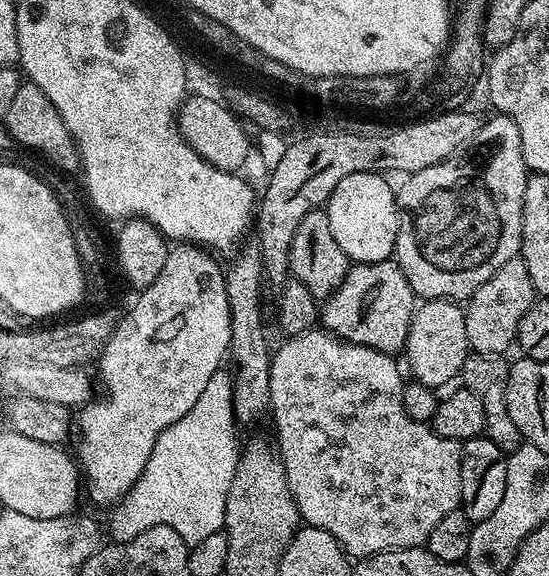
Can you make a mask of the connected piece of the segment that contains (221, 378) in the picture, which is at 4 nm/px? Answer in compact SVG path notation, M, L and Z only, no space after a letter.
M220 369L208 381L204 393L200 393L200 401L180 417L156 441L152 453L148 457L148 463L144 465L144 471L132 489L122 500L109 512L110 536L115 543L132 541L144 529L152 525L168 525L180 533L182 540L187 545L193 545L204 541L204 537L212 537L212 533L223 530L226 525L226 498L228 489L232 485L234 470L238 464L240 454L240 442L238 435L234 432L236 420L234 418L234 380L231 372Z

